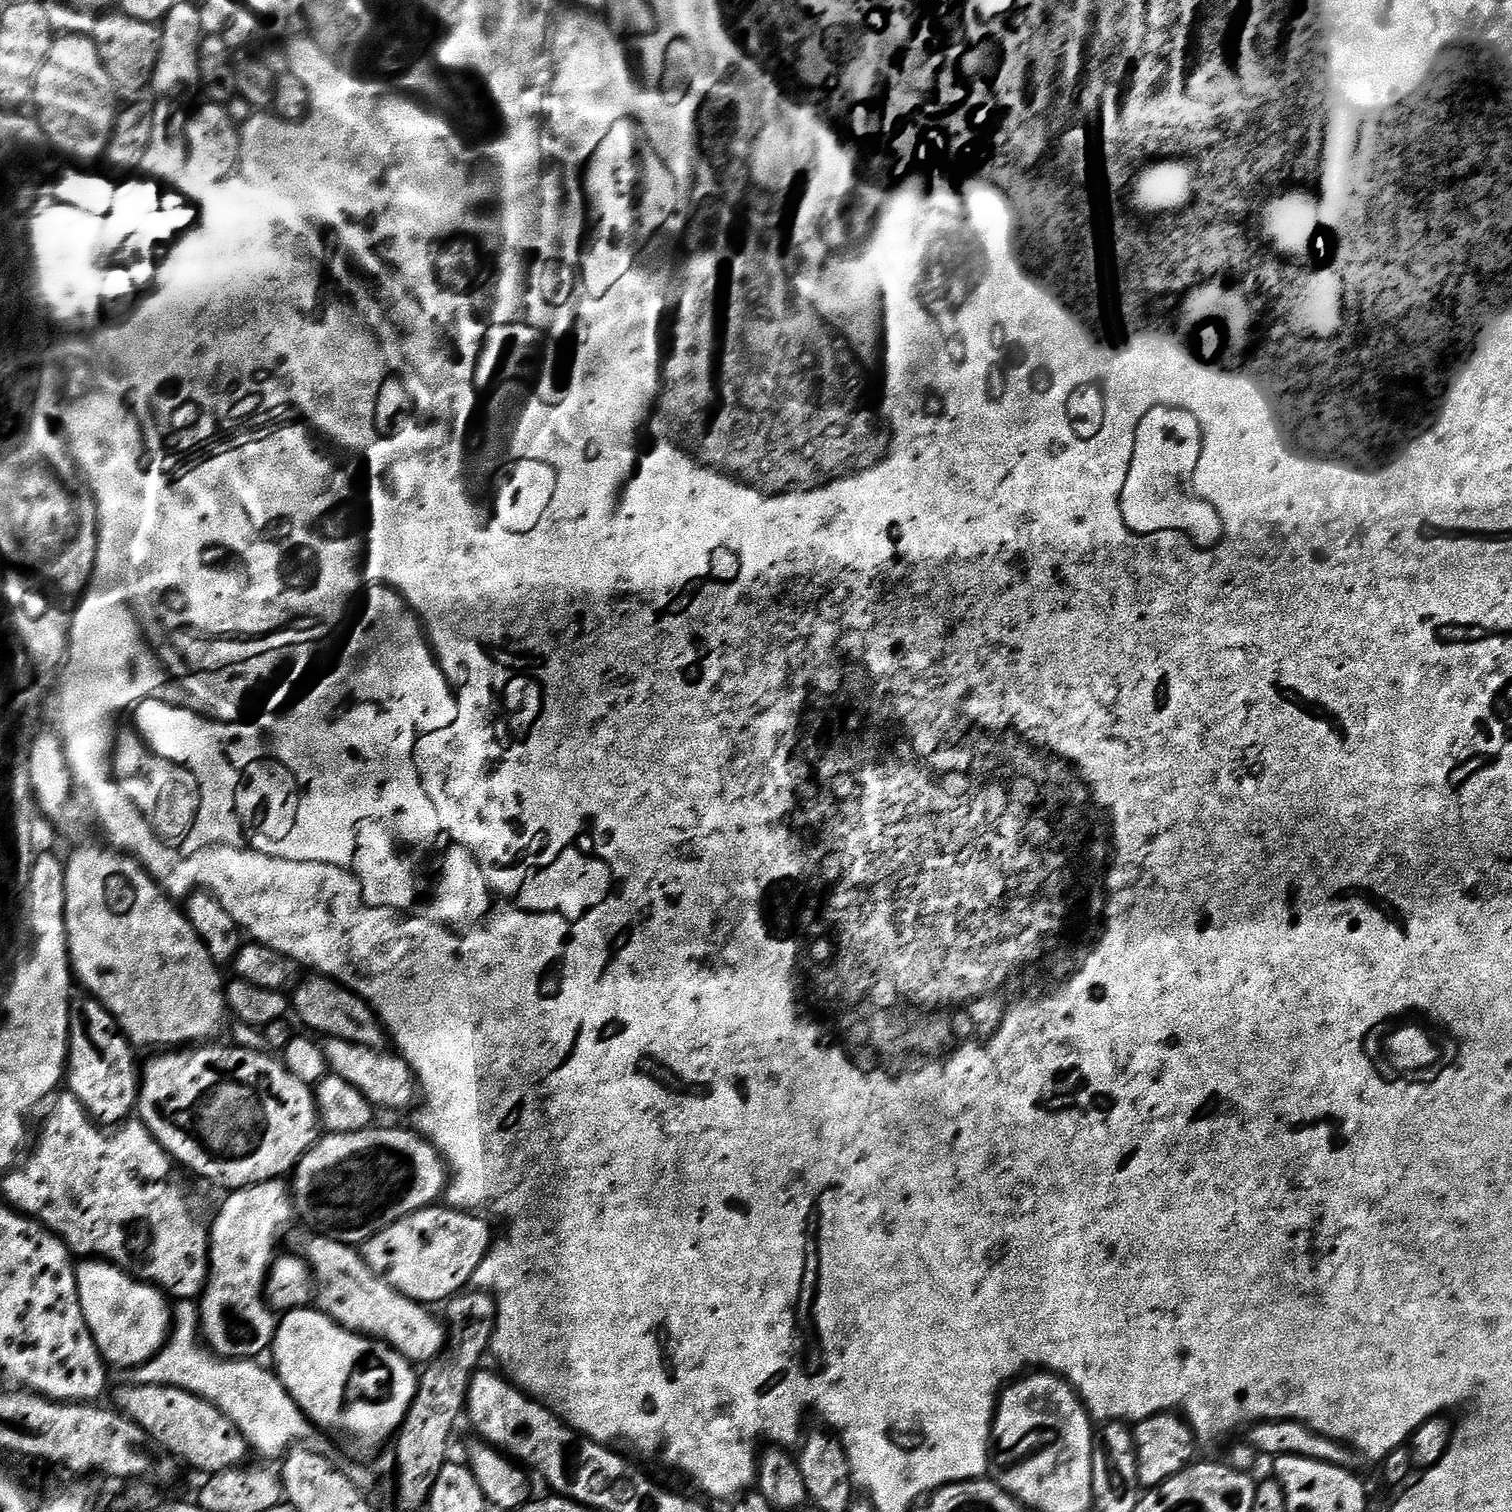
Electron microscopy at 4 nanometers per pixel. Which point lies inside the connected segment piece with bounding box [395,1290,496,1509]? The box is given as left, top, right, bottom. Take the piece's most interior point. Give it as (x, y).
(441, 1397)

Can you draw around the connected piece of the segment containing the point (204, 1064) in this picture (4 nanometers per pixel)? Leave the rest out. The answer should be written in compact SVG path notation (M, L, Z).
M204 1042L199 1046L188 1046L183 1050L164 1050L153 1060L143 1061L142 1071L138 1076L138 1095L136 1098L135 1115L150 1130L150 1134L161 1144L164 1151L172 1157L177 1165L185 1164L196 1176L209 1180L212 1184L221 1184L224 1190L248 1188L252 1184L261 1184L267 1180L278 1180L287 1177L295 1169L301 1156L305 1156L310 1147L308 1140L308 1123L314 1120L314 1108L310 1103L310 1085L298 1082L294 1074L284 1067L275 1055L267 1051L255 1052L252 1048L231 1048L228 1044L220 1042Z

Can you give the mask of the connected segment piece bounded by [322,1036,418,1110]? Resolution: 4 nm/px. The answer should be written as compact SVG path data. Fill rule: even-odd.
M333 1036L323 1041L322 1047L328 1063L328 1072L338 1078L346 1078L350 1086L362 1090L362 1094L371 1102L373 1109L408 1107L411 1109L413 1107L418 1096L416 1075L412 1073L408 1063L399 1054L358 1046L354 1042L342 1042L342 1038ZM412 1099L414 1099L413 1104Z

